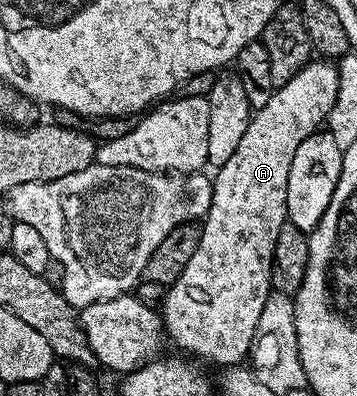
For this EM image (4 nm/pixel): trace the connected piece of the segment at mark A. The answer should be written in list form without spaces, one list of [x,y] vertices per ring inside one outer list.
[[[312,60],[284,86],[273,89],[270,100],[253,113],[245,136],[226,164],[215,171],[212,183],[212,203],[208,217],[203,219],[200,243],[190,256],[182,276],[167,287],[163,305],[162,321],[167,337],[180,350],[189,350],[200,358],[212,358],[219,368],[236,368],[249,357],[252,342],[256,339],[258,316],[266,304],[266,296],[272,290],[272,257],[278,232],[286,225],[288,209],[286,192],[290,164],[294,164],[294,152],[306,136],[317,133],[325,125],[328,113],[336,99],[339,69],[328,60]]]

